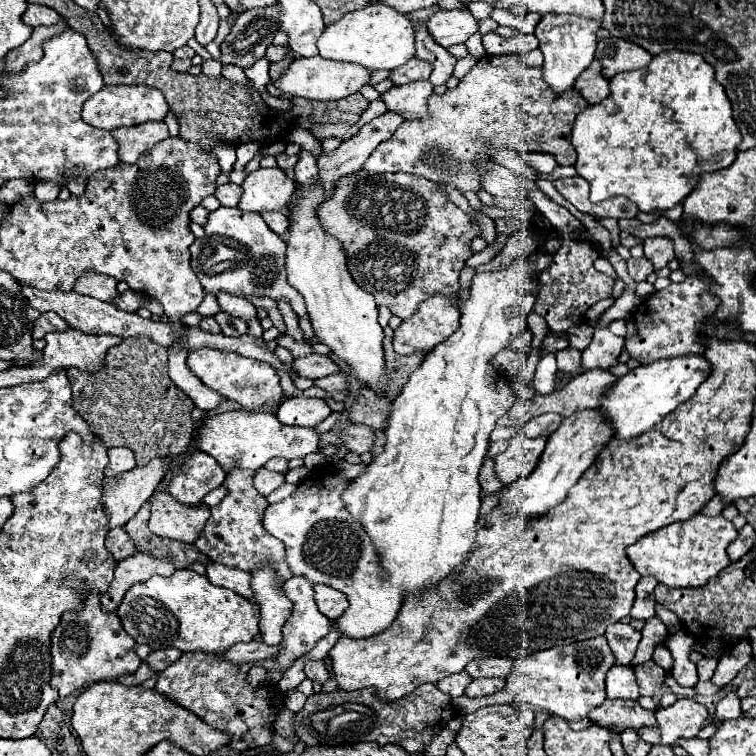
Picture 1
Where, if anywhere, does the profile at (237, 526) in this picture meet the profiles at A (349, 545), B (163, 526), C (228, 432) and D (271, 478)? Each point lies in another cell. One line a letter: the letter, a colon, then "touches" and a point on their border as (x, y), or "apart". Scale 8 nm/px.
A: touches (277, 539)
B: touches (203, 526)
C: touches (240, 469)
D: touches (255, 487)

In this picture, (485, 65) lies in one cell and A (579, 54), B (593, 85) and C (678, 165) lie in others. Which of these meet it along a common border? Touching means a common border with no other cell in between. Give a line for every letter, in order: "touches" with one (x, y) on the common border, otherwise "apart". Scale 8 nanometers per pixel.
A: touches (550, 87)
B: touches (581, 95)
C: touches (571, 134)

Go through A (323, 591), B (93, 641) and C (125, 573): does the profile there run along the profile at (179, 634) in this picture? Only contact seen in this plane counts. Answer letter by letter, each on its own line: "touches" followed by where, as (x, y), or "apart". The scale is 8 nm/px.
A: apart
B: touches (124, 630)
C: touches (141, 582)

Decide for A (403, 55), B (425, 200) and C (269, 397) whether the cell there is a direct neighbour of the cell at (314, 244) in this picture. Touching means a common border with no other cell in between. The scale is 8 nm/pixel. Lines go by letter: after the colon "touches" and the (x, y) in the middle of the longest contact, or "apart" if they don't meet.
A: apart
B: touches (345, 255)
C: apart

